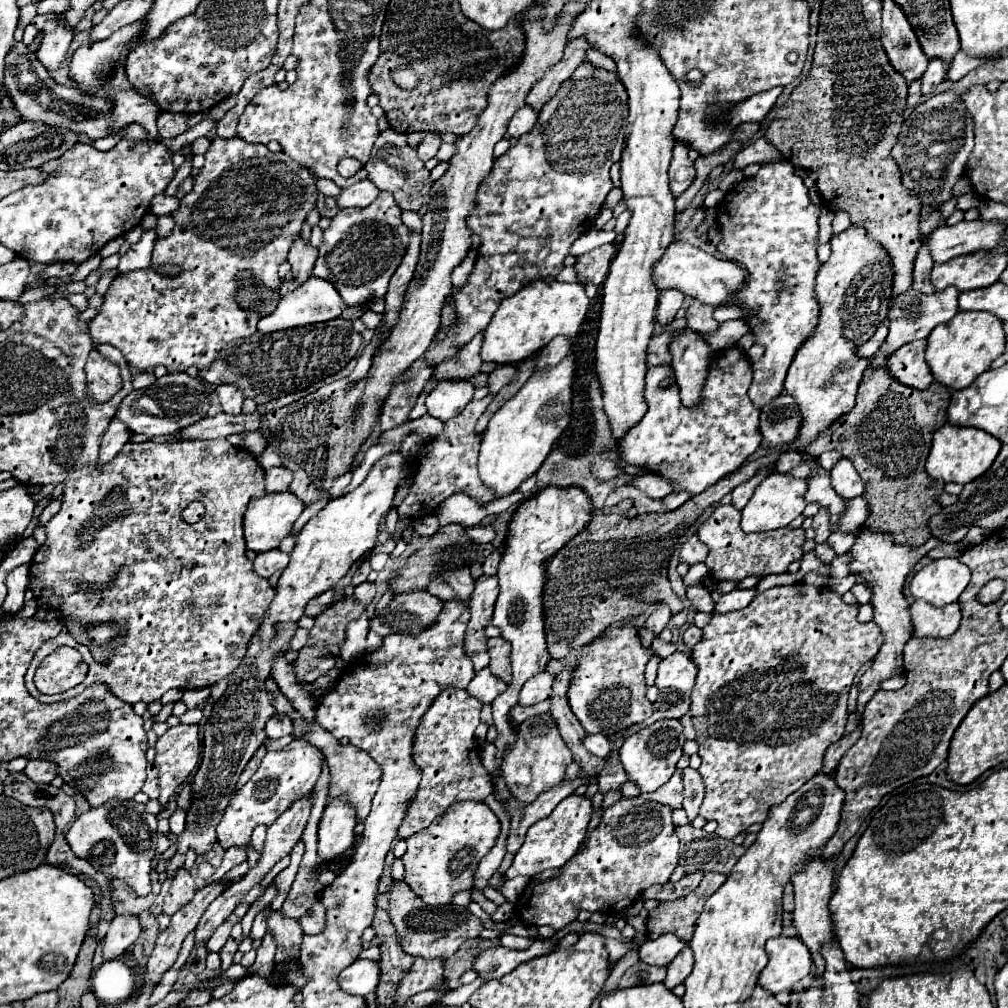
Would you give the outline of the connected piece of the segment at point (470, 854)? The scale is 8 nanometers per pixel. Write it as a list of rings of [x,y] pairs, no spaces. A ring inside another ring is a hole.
[[[473,800],[455,802],[451,808],[447,808],[445,814],[435,818],[435,822],[431,822],[431,826],[427,826],[427,830],[423,828],[407,838],[407,852],[401,856],[401,860],[405,864],[403,880],[413,888],[413,892],[427,906],[449,904],[457,892],[473,890],[473,872],[475,872],[479,860],[495,846],[499,830],[501,830],[501,824],[485,802],[473,802]]]

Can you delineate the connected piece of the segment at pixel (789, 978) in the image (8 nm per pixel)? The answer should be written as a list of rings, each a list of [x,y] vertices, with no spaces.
[[[771,938],[767,942],[769,962],[759,974],[759,986],[771,994],[793,990],[795,984],[811,972],[811,952],[799,938]]]

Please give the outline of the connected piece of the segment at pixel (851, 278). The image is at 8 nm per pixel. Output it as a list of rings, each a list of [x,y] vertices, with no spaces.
[[[851,226],[831,236],[831,258],[817,272],[815,298],[819,302],[819,322],[813,334],[799,346],[787,370],[785,390],[795,396],[803,414],[797,446],[807,446],[835,418],[849,412],[869,360],[859,358],[855,348],[877,330],[887,318],[891,296],[891,264],[887,252],[865,236],[861,226]]]

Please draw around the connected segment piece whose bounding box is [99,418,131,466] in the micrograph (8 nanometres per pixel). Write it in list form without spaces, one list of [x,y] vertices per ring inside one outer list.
[[[117,418],[111,420],[105,436],[103,436],[103,442],[101,442],[101,450],[99,450],[99,466],[103,466],[103,462],[111,462],[117,452],[121,452],[123,444],[129,440],[131,432],[127,430],[127,426],[123,426],[123,422],[119,422]]]

